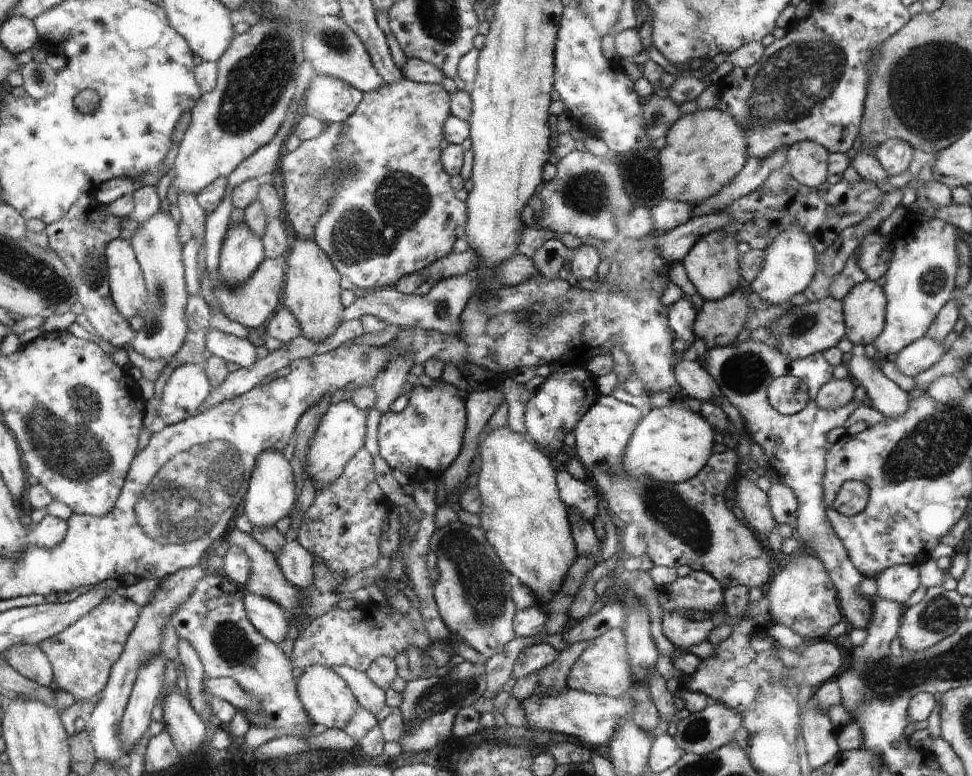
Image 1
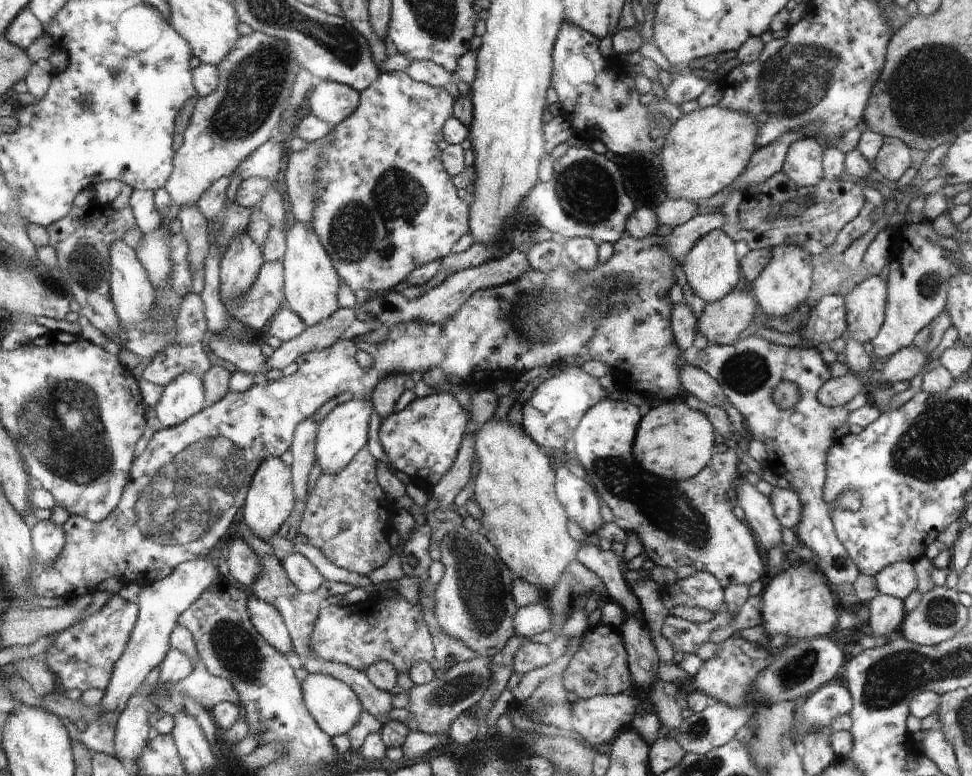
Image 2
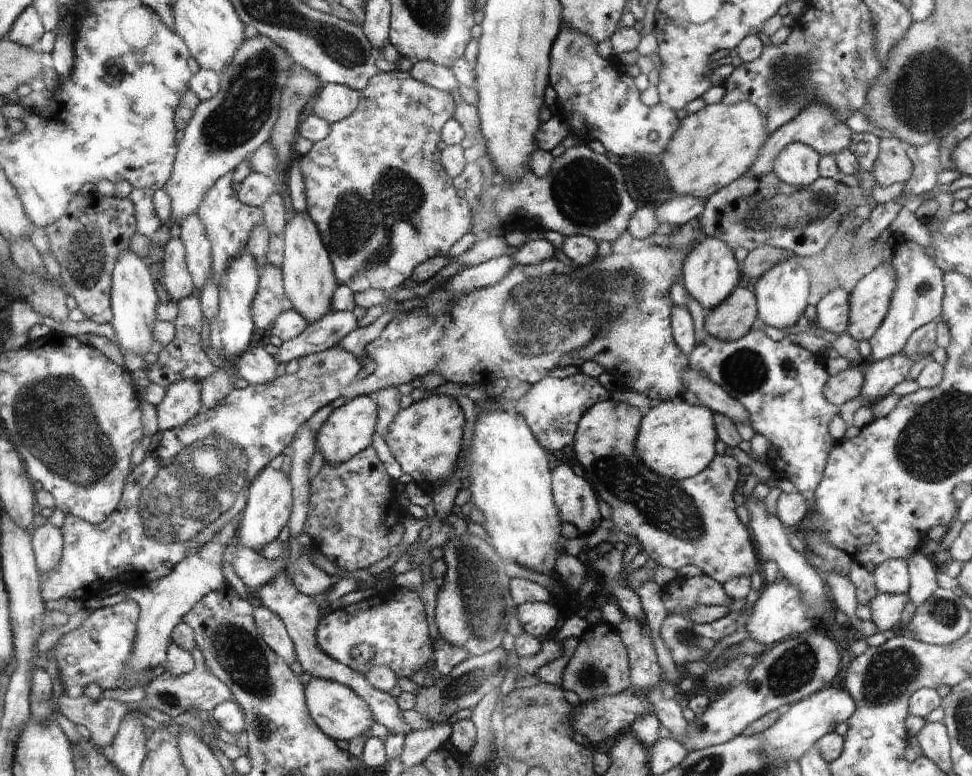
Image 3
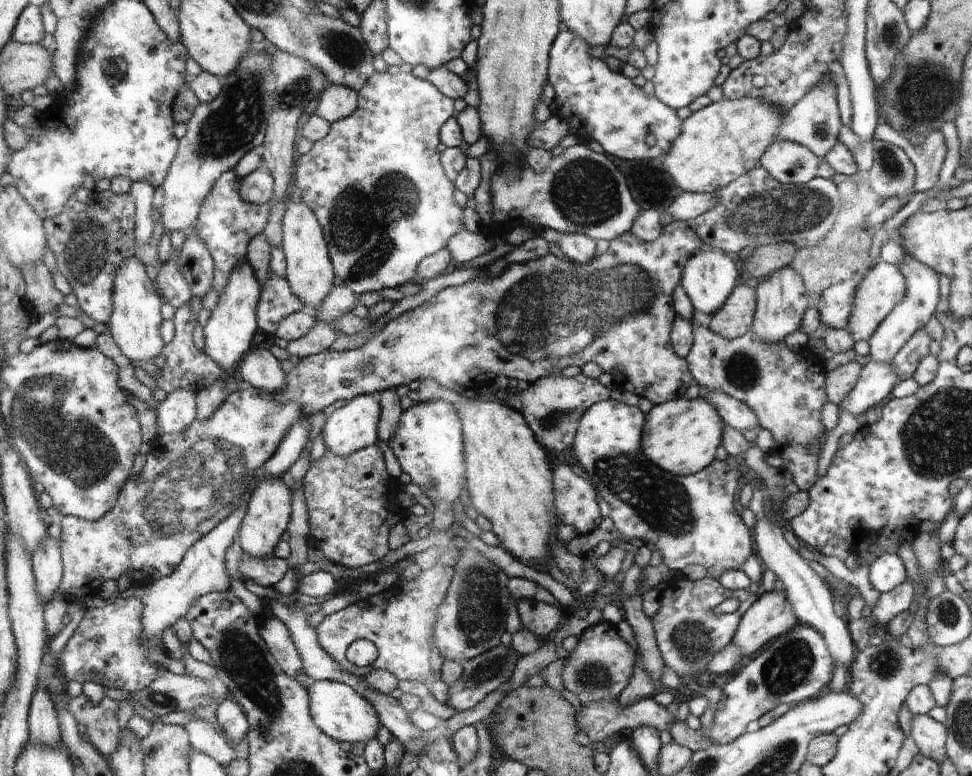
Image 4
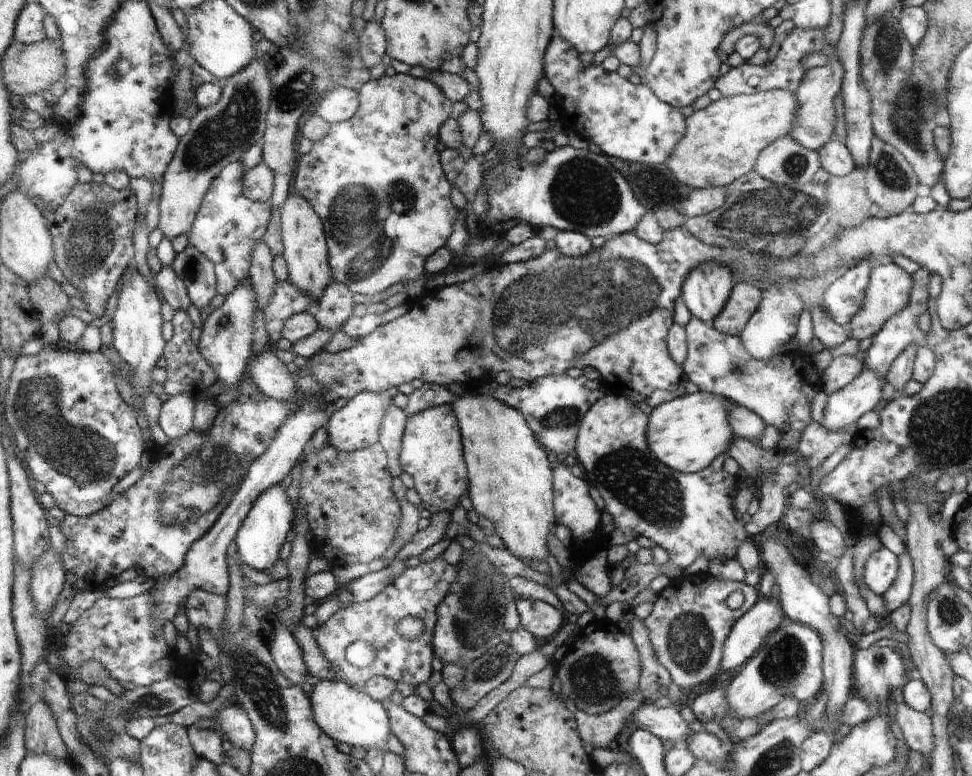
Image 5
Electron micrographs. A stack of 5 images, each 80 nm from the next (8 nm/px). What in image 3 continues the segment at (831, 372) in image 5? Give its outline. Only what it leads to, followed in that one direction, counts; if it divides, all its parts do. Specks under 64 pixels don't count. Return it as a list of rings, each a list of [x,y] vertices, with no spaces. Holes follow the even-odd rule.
[[[851,365],[848,369],[836,375],[829,375],[824,385],[824,398],[837,407],[848,400],[858,397],[864,384],[864,376],[857,366]]]

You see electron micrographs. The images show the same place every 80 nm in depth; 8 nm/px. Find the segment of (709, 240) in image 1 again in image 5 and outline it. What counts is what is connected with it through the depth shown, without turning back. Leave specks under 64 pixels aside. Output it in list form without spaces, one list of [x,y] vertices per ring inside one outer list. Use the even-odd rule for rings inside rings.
[[[704,261],[688,273],[681,295],[692,316],[711,324],[732,289],[732,270],[716,261]]]

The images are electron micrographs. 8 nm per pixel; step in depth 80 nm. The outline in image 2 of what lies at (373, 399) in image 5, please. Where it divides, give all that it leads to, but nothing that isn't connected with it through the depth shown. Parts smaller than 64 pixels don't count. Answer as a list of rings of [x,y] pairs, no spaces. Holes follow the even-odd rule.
[[[354,398],[348,402],[337,404],[327,416],[319,422],[315,440],[315,463],[322,473],[338,474],[356,458],[360,448],[369,442],[369,425],[376,409],[370,400]]]

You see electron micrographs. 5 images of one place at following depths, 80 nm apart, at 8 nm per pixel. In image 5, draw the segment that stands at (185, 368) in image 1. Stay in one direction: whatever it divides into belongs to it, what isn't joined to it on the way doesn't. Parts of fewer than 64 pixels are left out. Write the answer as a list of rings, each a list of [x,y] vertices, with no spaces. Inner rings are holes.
[[[177,394],[163,403],[159,425],[169,439],[182,438],[192,429],[196,400],[191,394]]]

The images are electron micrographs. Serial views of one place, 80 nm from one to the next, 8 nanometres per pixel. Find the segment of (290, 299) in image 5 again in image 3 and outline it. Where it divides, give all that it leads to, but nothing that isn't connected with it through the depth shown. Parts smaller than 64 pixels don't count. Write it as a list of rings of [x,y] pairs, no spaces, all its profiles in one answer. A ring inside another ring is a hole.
[[[266,263],[261,272],[261,286],[250,305],[253,323],[258,328],[270,328],[283,312],[293,308],[289,298],[284,296],[285,284],[282,284],[281,267]]]

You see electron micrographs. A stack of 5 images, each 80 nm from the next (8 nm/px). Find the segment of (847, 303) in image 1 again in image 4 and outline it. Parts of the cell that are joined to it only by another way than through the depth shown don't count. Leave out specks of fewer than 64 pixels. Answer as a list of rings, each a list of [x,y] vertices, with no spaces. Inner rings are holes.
[[[884,260],[876,263],[863,274],[863,277],[858,280],[853,311],[846,328],[855,341],[867,340],[874,334],[878,325],[903,298],[906,285],[904,275],[898,270],[898,267]]]

